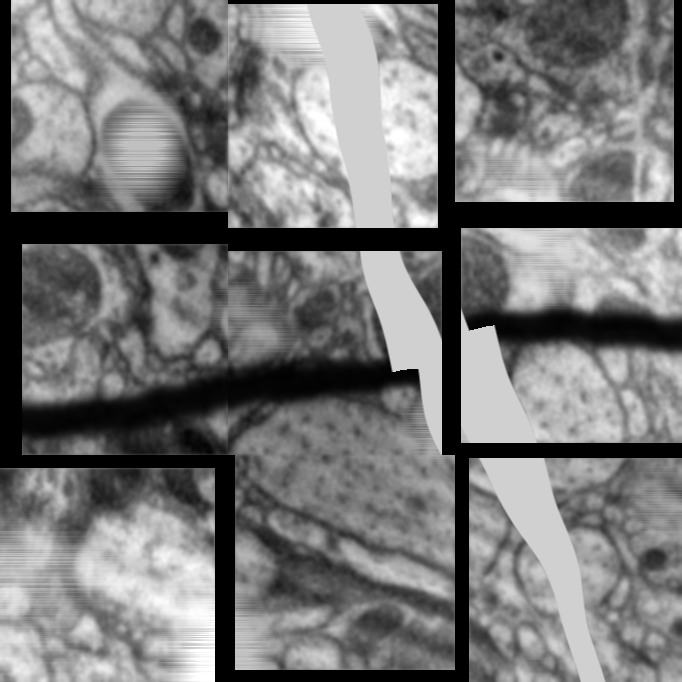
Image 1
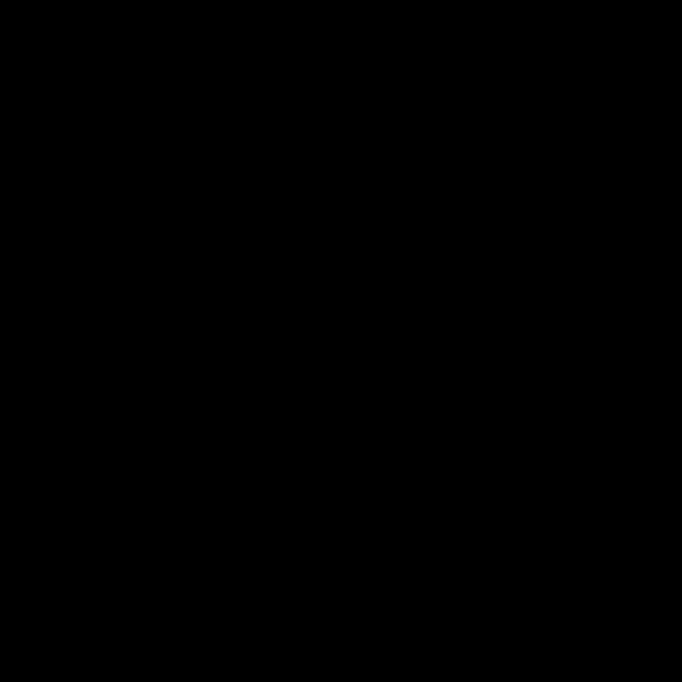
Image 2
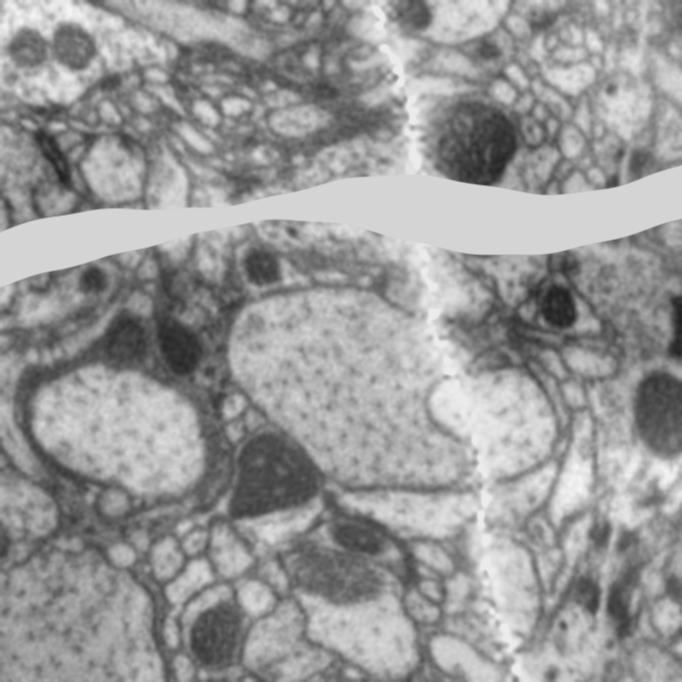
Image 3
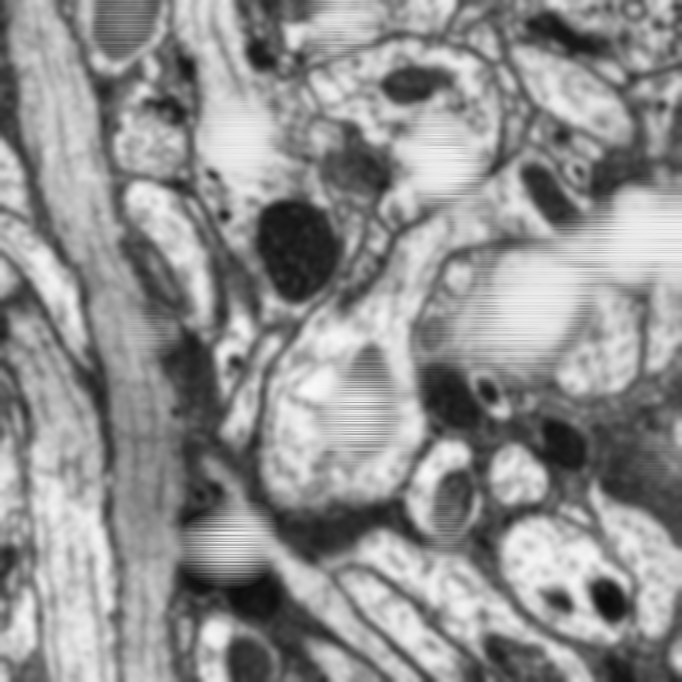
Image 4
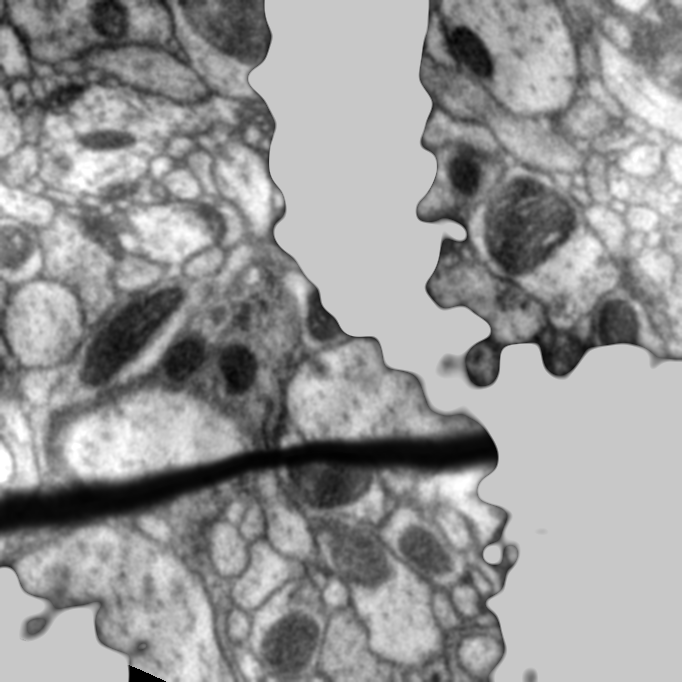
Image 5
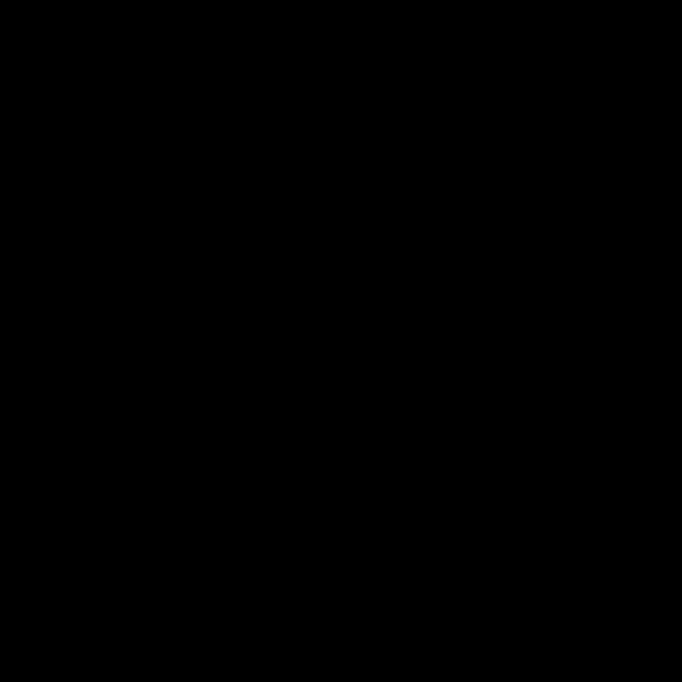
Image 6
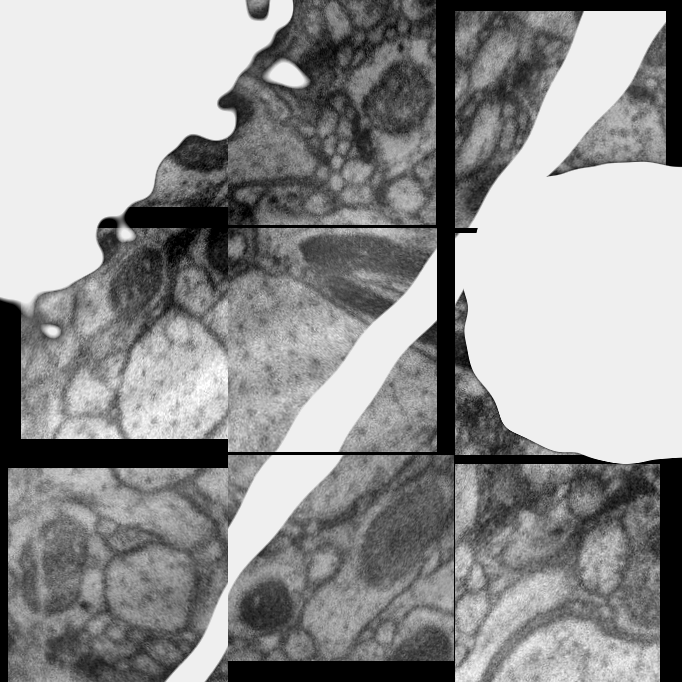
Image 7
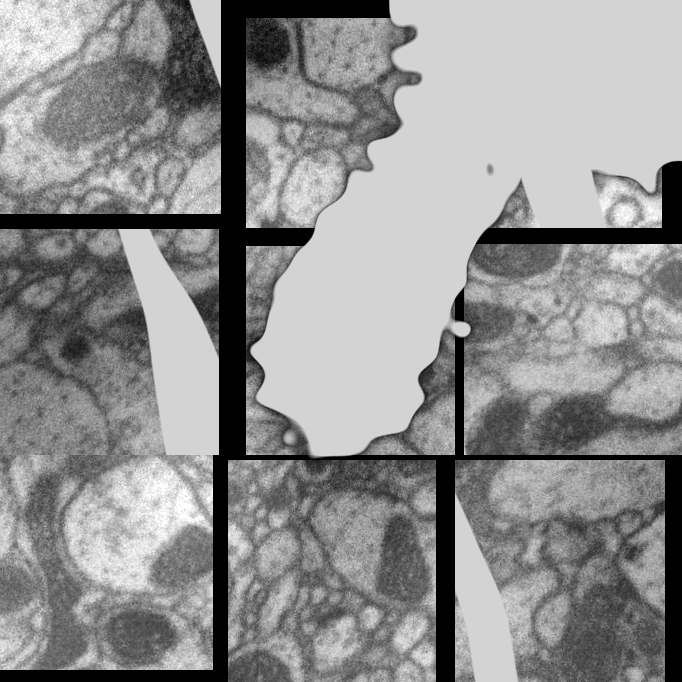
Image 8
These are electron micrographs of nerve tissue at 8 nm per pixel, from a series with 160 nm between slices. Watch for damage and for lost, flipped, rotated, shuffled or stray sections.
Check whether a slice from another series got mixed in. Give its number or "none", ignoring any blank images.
4

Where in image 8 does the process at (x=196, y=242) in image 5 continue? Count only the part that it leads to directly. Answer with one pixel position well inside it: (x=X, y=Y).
(x=601, y=326)

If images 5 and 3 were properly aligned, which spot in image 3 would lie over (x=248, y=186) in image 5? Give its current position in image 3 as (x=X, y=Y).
(x=172, y=125)

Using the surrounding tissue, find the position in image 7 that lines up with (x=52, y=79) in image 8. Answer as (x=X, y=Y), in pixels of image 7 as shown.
(x=385, y=483)

